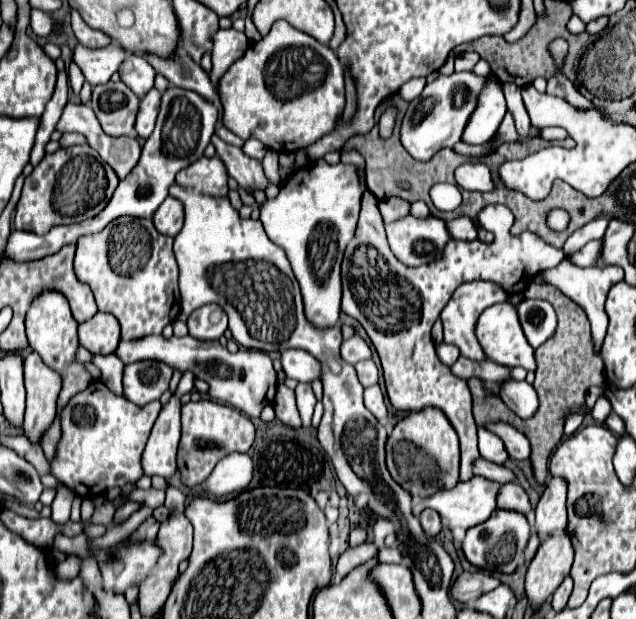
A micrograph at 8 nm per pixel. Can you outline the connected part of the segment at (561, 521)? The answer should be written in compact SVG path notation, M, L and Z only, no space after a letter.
M550 477L546 481L544 493L536 505L536 531L540 539L568 525L566 491L568 491L568 481L564 481L564 477Z

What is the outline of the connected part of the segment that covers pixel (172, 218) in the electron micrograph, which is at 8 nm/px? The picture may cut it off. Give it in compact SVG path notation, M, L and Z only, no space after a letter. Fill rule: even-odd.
M168 197L154 213L154 225L164 235L178 235L184 225L184 205L180 205L176 197Z

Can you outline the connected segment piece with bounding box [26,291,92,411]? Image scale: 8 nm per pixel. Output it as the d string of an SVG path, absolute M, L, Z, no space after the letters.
M56 291L40 293L40 297L36 297L36 301L32 301L32 305L26 313L26 335L28 335L30 347L42 357L42 361L48 367L56 369L64 379L64 385L62 385L62 391L58 397L58 411L62 411L66 407L66 403L70 401L70 397L84 391L86 385L92 381L90 373L80 363L74 361L74 353L78 349L76 329L78 329L78 321L72 317L68 299Z

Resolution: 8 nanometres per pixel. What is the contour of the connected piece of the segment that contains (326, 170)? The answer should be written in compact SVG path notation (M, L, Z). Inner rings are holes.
M322 159L316 165L308 165L304 169L296 169L288 181L282 183L280 193L276 199L268 199L260 207L260 221L268 233L268 237L280 245L286 251L286 257L294 269L294 275L302 289L304 299L304 313L306 319L316 329L328 329L338 323L340 317L340 297L342 297L342 285L340 285L340 263L344 249L348 241L354 235L358 213L360 213L360 197L364 193L364 185L360 185L358 175L352 165L328 165Z

